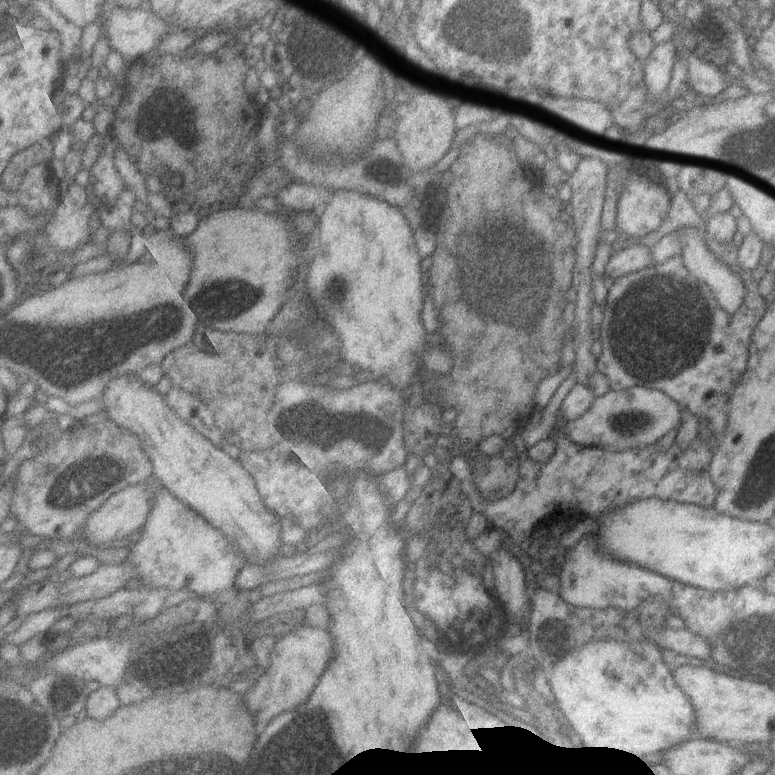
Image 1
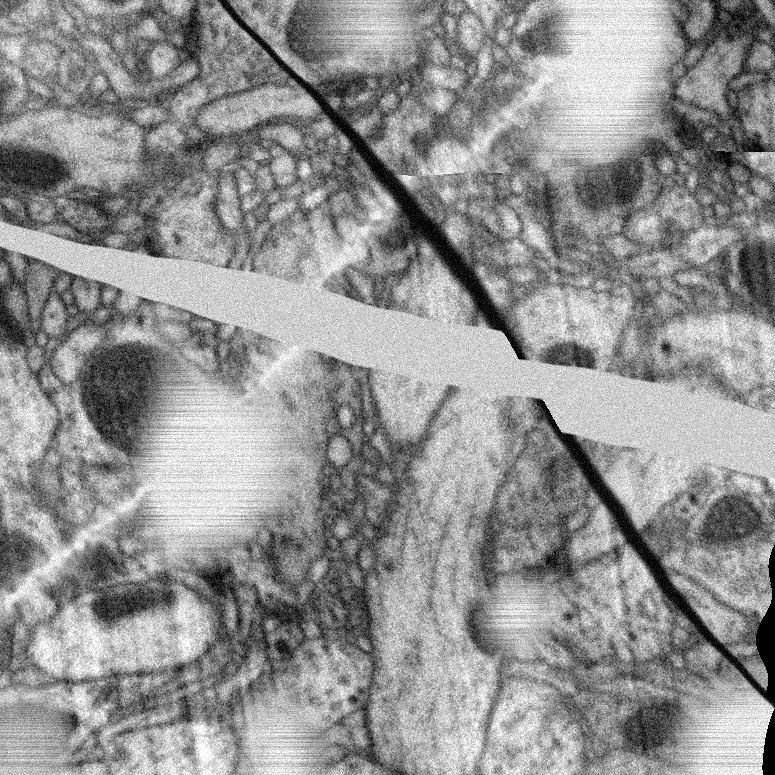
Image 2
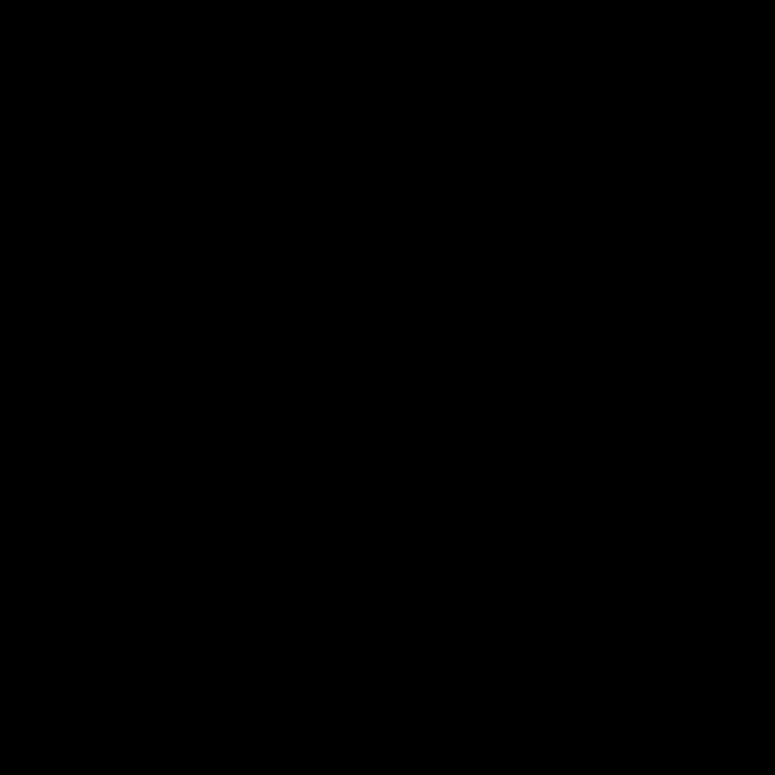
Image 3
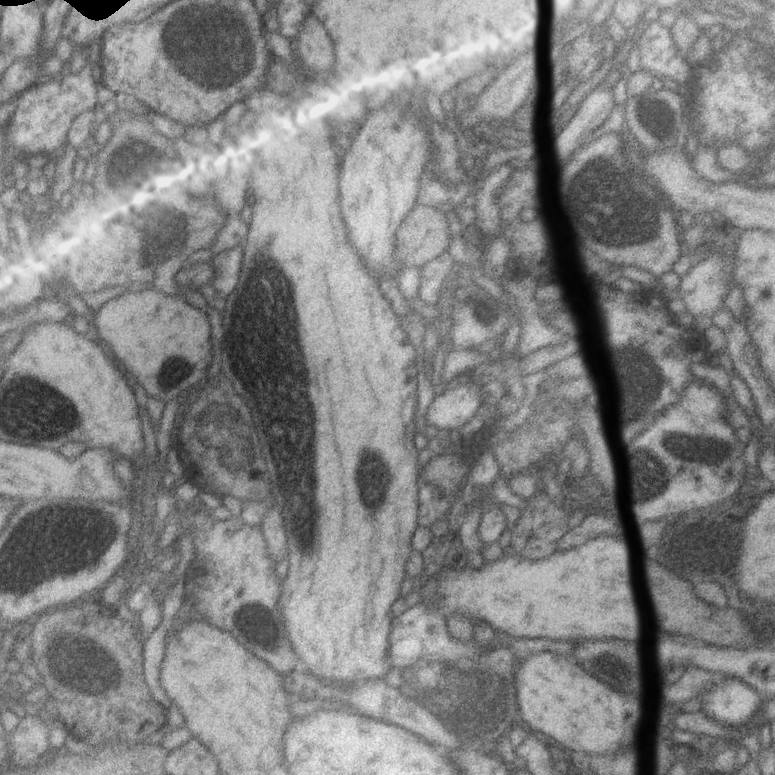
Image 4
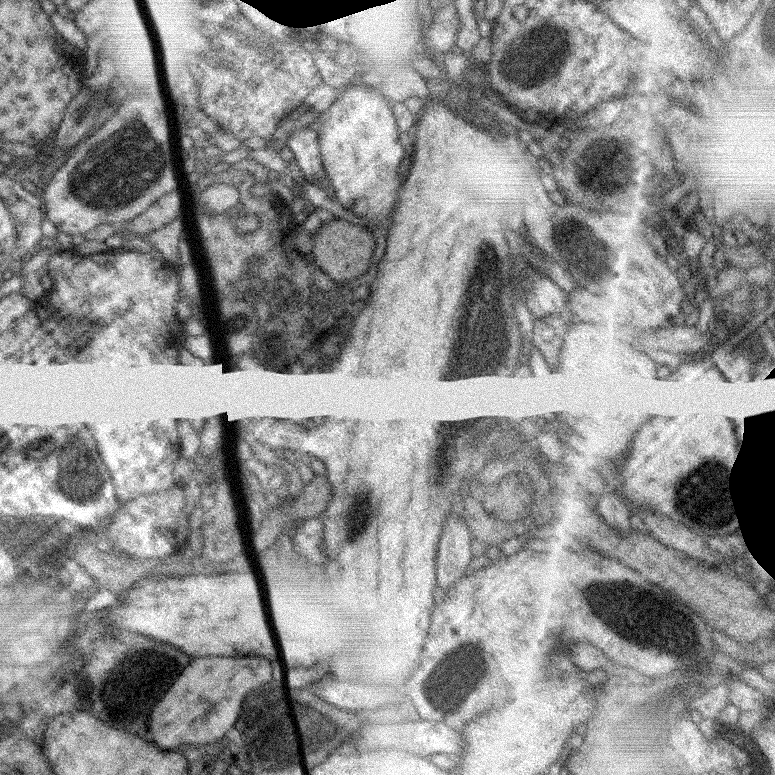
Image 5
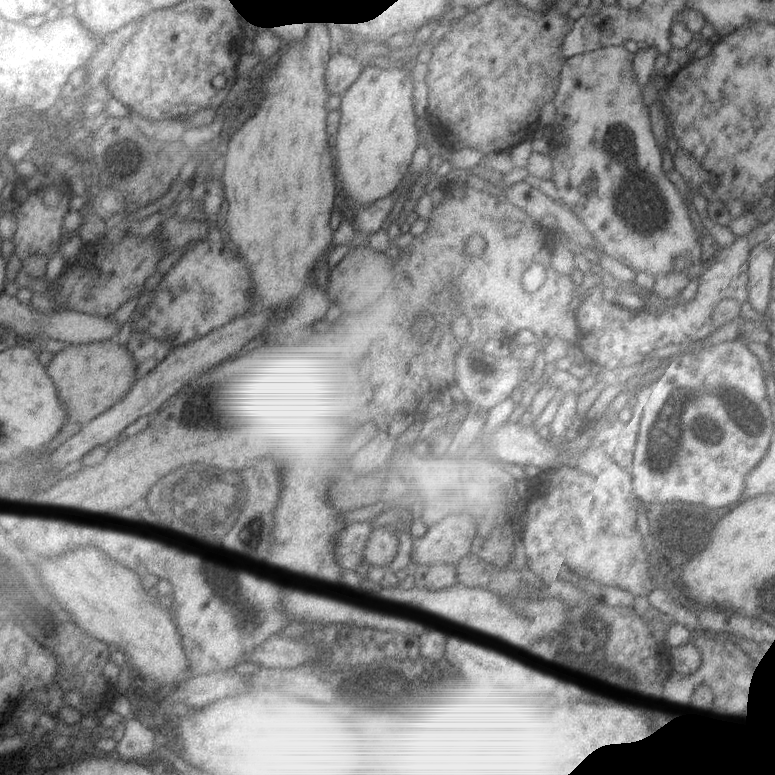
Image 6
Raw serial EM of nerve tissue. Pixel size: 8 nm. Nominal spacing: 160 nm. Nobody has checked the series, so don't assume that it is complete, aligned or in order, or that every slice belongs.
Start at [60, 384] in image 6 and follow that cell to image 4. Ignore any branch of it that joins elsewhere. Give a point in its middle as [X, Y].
[162, 342]

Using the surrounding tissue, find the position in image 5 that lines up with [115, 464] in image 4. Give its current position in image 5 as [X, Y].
[614, 545]

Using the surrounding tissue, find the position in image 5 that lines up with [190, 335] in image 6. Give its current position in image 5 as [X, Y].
[528, 313]

